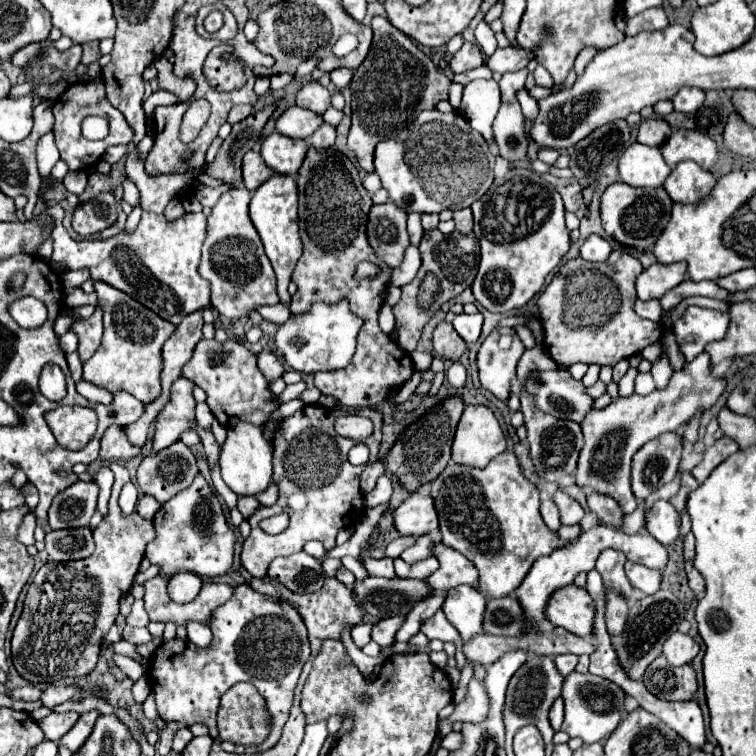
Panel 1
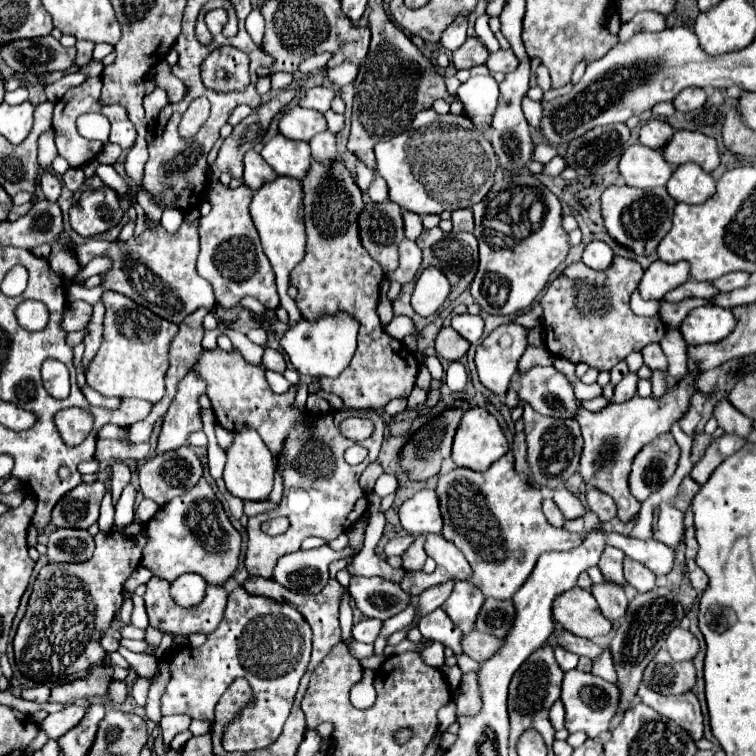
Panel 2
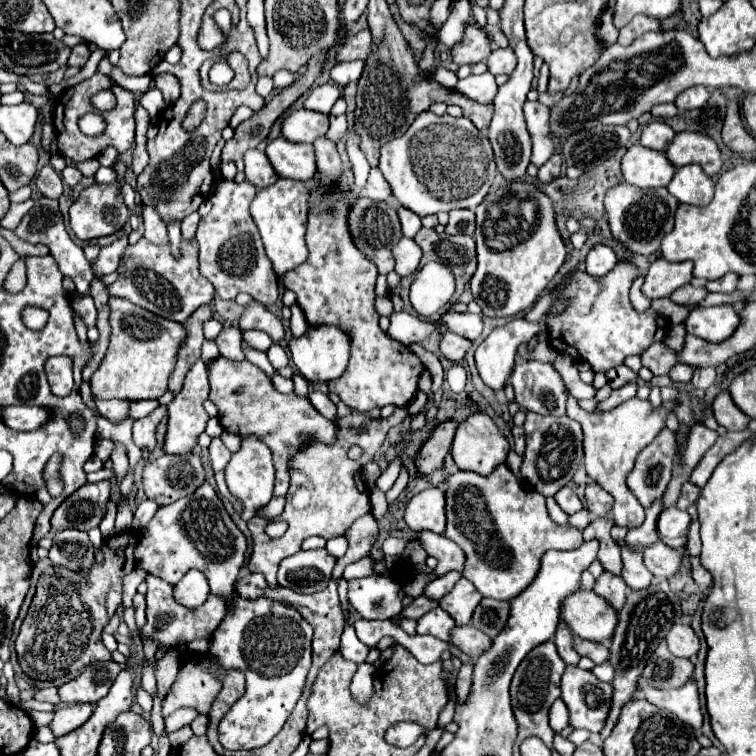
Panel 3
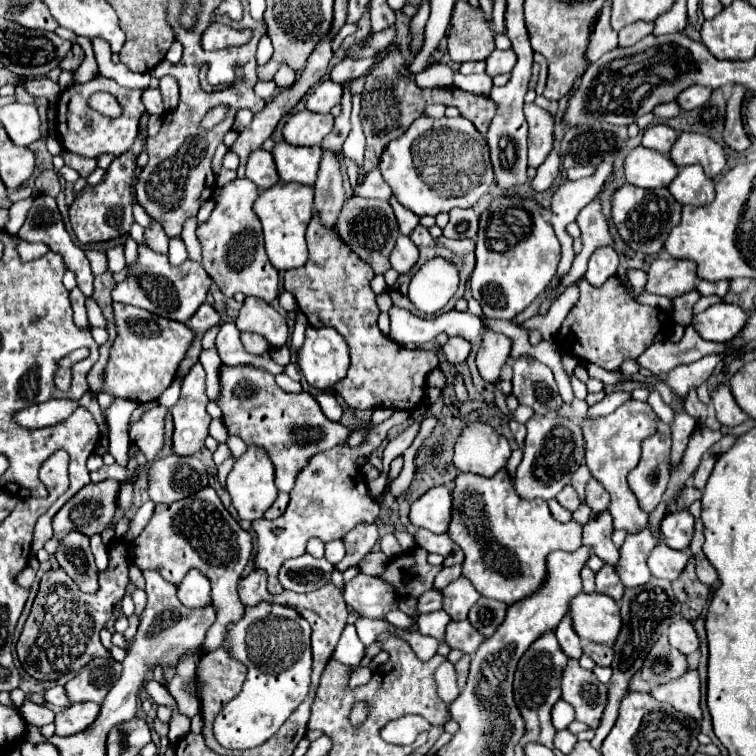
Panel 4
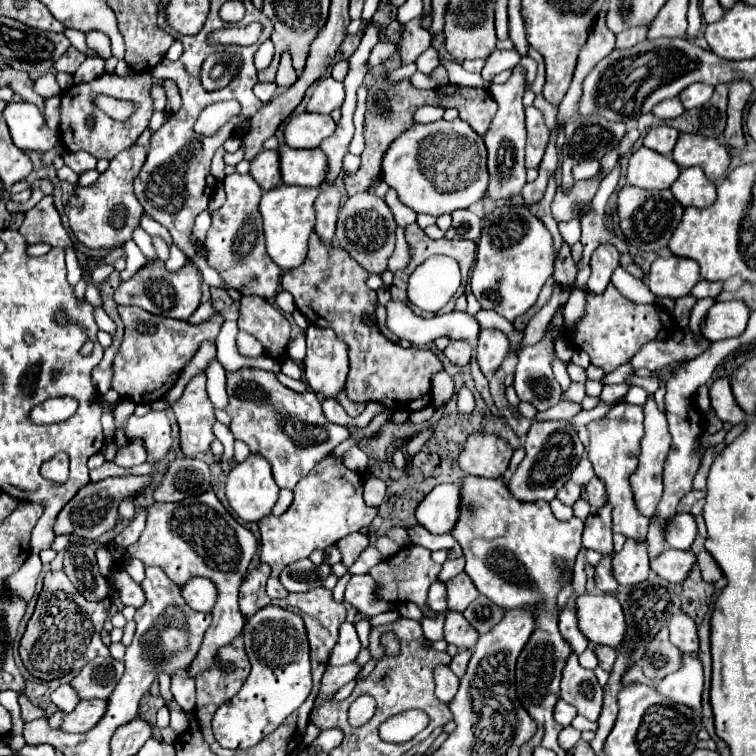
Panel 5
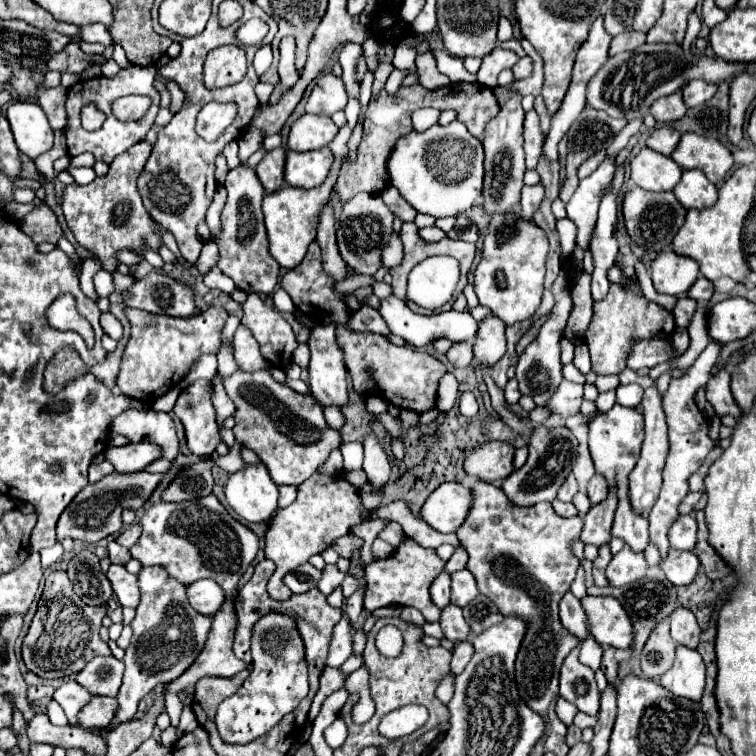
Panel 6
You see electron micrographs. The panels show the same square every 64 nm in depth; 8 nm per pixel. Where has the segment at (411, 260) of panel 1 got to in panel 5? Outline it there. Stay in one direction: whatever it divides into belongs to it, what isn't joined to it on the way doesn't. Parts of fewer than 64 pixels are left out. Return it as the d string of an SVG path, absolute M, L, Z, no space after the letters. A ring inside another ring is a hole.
M397 226L396 250L394 250L394 254L390 256L390 264L387 266L387 271L396 272L396 270L404 270L404 268L410 264L410 258L412 258L412 252L410 252L410 246L408 246L408 242L406 242L404 228Z

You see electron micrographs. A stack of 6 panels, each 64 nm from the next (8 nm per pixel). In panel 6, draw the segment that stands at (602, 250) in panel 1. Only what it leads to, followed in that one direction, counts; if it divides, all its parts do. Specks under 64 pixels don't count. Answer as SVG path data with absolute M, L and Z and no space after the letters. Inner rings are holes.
M624 168L616 170L614 176L614 190L612 194L604 196L600 210L598 210L598 222L594 230L594 238L590 242L590 252L594 258L594 272L592 272L592 298L600 300L608 294L608 270L614 266L618 256L618 240L616 240L616 196L620 192L624 178Z

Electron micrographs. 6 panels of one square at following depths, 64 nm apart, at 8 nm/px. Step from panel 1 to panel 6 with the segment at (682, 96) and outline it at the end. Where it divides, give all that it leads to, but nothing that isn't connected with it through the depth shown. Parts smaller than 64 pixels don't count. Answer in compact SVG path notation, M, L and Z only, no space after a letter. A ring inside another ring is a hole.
M692 80L684 90L682 90L682 96L684 96L684 104L688 108L696 108L704 102L708 102L714 94L716 94L716 88L714 84L706 84L702 80Z

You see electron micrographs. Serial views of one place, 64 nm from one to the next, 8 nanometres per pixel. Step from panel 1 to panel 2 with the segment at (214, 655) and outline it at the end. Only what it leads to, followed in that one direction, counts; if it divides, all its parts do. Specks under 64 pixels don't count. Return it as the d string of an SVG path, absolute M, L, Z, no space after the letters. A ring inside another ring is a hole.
M242 586L230 592L224 616L216 632L208 634L208 640L200 648L184 648L184 650L172 650L162 658L162 662L170 670L170 680L166 686L166 692L162 694L162 716L172 716L172 714L186 714L192 720L206 720L212 724L214 720L214 706L218 704L222 692L228 688L228 684L234 678L246 678L248 684L254 690L254 702L250 702L242 714L226 728L224 732L224 748L228 752L240 750L256 750L266 748L276 742L276 738L282 732L282 726L290 714L300 678L306 672L306 666L310 662L310 646L312 646L312 630L304 616L292 608L290 604L276 602L272 598L256 596L246 592Z

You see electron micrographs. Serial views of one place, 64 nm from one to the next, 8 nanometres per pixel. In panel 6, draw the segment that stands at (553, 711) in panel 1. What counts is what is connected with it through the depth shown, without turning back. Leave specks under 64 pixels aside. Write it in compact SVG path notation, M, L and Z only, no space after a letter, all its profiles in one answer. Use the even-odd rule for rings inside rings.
M560 698L560 700L558 700L558 704L556 704L556 714L558 714L558 718L560 718L566 726L570 726L570 724L572 724L572 720L574 720L576 712L578 712L578 708L576 708L574 704L566 702L564 698Z

